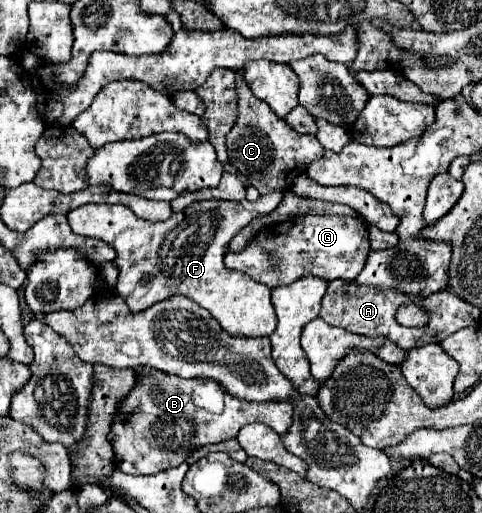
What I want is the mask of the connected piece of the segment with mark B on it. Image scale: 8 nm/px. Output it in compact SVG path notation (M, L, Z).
M157 373L149 381L135 385L121 413L111 423L117 445L113 445L117 467L131 475L155 475L169 467L183 463L193 451L209 443L235 439L239 429L249 423L263 423L275 433L285 435L291 427L293 403L249 403L231 397L217 381L211 379L183 379L177 375Z

